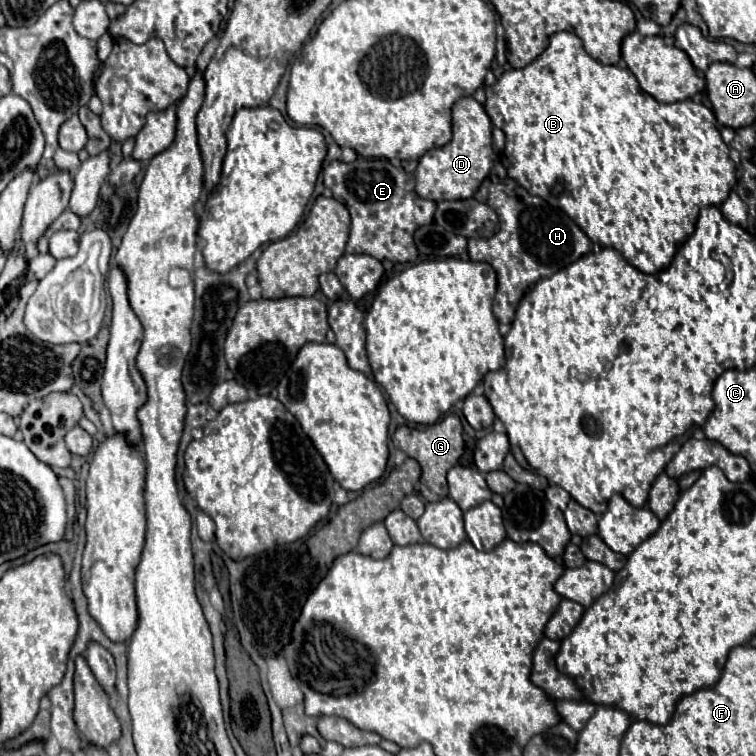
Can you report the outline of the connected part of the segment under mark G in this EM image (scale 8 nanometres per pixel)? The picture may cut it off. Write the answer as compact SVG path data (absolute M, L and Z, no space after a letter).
M445 414L439 422L425 426L425 428L409 428L409 426L399 426L393 434L393 444L401 448L407 456L415 458L421 464L421 484L427 488L425 498L429 502L441 500L447 496L447 480L445 474L449 468L457 464L457 460L463 454L463 428L461 420L455 414Z

